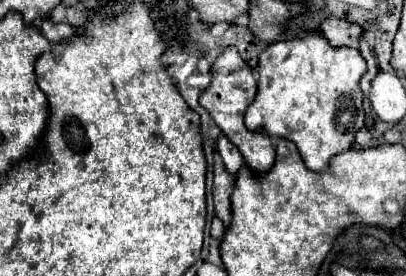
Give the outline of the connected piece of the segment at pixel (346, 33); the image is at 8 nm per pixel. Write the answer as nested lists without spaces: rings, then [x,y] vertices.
[[[327,18],[321,24],[321,32],[329,40],[329,44],[335,48],[339,48],[339,46],[359,48],[363,28],[359,24],[353,24],[353,22],[341,20],[341,18]]]

